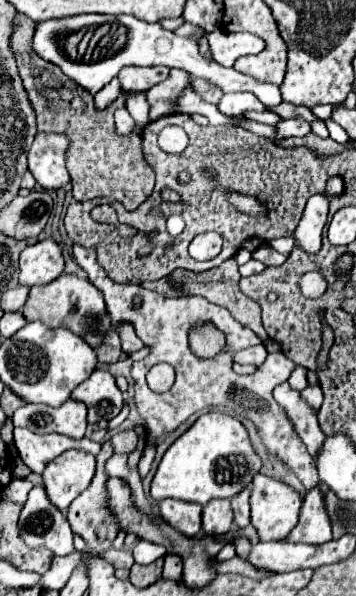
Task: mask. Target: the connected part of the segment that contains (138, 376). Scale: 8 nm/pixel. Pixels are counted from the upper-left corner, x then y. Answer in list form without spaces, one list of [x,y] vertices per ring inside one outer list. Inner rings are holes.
[[[74,244],[72,256],[80,264],[80,268],[86,270],[88,280],[104,294],[106,311],[112,320],[112,327],[104,335],[103,342],[98,348],[98,360],[102,364],[118,362],[118,358],[122,354],[122,348],[116,325],[120,324],[120,322],[130,322],[134,326],[136,336],[152,350],[148,358],[144,358],[142,362],[134,362],[134,366],[132,366],[136,406],[138,406],[140,416],[146,420],[146,424],[150,428],[148,446],[154,446],[154,438],[156,436],[176,430],[182,422],[186,422],[198,410],[212,408],[212,406],[230,406],[230,408],[234,408],[236,412],[244,414],[246,418],[250,418],[256,424],[256,428],[258,428],[268,452],[272,452],[274,456],[282,458],[284,464],[290,466],[294,470],[294,474],[302,480],[306,490],[312,490],[314,486],[320,484],[314,458],[308,454],[308,450],[304,448],[304,444],[296,436],[296,432],[294,432],[288,416],[284,414],[284,410],[272,398],[272,390],[274,390],[276,384],[266,384],[266,378],[238,376],[232,370],[230,356],[226,356],[226,354],[218,356],[218,358],[212,358],[212,360],[200,360],[200,358],[192,356],[190,350],[188,350],[188,330],[198,320],[214,322],[226,334],[230,348],[246,348],[246,346],[254,346],[254,344],[262,342],[248,326],[244,326],[236,318],[232,318],[232,314],[228,310],[224,310],[224,308],[220,308],[216,304],[210,304],[208,300],[204,300],[200,296],[166,298],[162,294],[156,294],[152,290],[142,288],[140,284],[132,284],[132,286],[116,284],[106,276],[104,268],[96,262],[96,250],[92,250],[92,248],[84,248],[84,246]],[[134,296],[142,296],[142,306],[138,310],[132,308],[132,298]],[[158,362],[168,362],[176,370],[176,382],[164,394],[156,394],[150,388],[144,388],[146,372]]]

